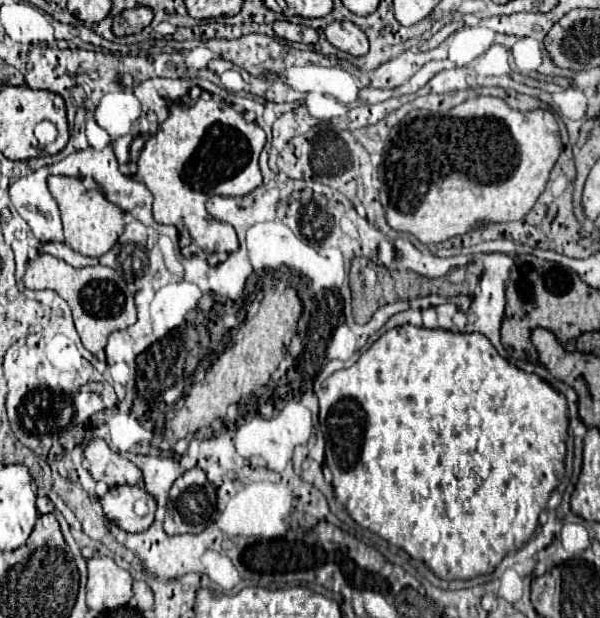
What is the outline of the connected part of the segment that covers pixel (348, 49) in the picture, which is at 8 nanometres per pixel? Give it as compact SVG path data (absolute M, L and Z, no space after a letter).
M332 22L326 26L324 34L332 46L346 54L364 56L368 52L368 38L352 22Z

